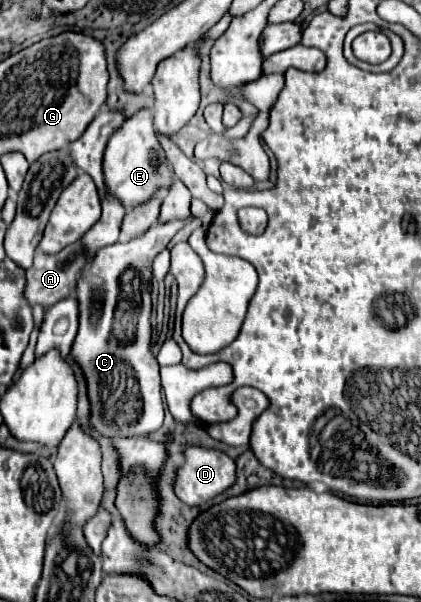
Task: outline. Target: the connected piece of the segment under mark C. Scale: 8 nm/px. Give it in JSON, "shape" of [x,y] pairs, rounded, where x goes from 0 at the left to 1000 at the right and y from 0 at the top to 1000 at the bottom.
{"shape":[[[406,367],[363,374],[349,387],[302,400],[235,414],[216,444],[202,444],[192,467],[183,467],[188,503],[188,550],[173,566],[169,593],[192,610],[207,636],[207,663],[216,673],[211,709],[230,723],[254,726],[330,726],[373,716],[387,703],[385,643],[380,608],[359,586],[359,440],[363,430],[397,410],[406,394],[449,367]]]}

